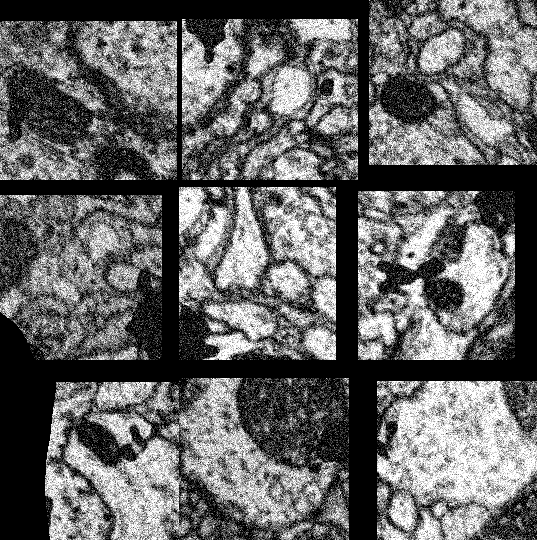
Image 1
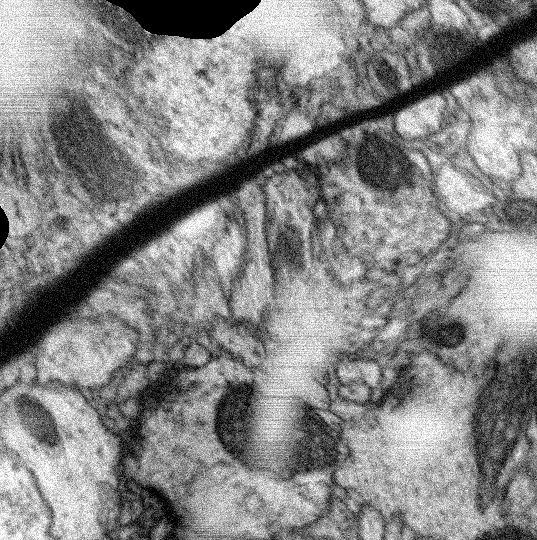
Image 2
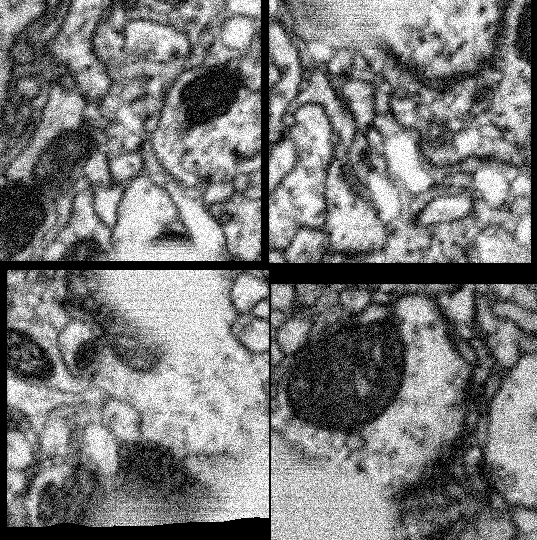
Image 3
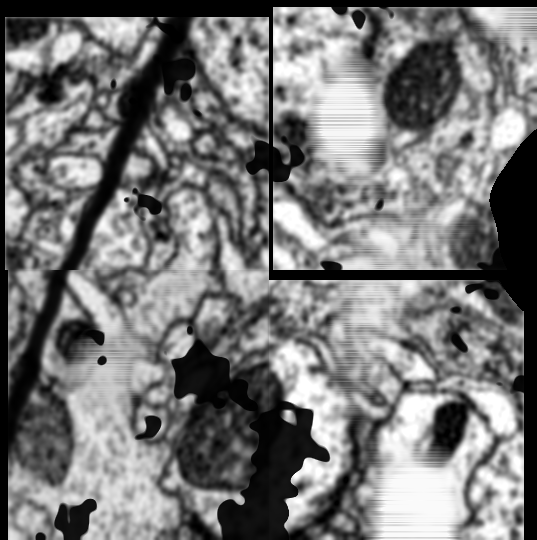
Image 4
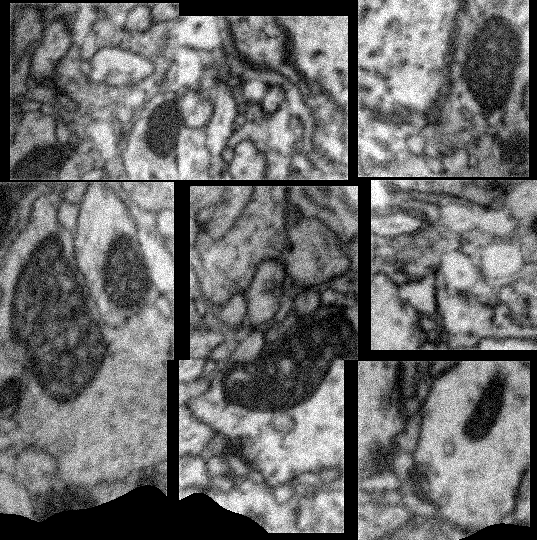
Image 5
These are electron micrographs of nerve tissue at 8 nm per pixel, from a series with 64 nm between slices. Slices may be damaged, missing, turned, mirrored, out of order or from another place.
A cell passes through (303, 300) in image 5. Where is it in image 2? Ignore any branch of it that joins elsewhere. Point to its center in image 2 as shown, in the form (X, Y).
(238, 341)

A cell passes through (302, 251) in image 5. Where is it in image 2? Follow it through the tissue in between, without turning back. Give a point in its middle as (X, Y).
(249, 299)

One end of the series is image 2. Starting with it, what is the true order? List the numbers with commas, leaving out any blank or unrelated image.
2, 1, 4, 3, 5

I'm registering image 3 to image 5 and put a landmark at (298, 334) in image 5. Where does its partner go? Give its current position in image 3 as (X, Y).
(342, 335)

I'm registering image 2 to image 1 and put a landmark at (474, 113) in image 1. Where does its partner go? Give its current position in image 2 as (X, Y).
(456, 187)

